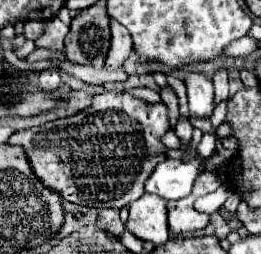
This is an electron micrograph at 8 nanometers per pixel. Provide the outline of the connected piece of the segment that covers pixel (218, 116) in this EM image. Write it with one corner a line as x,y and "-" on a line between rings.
223,101
214,108
213,114
210,118
213,129
216,130
217,127
222,122
224,122
226,114
227,114
227,102

